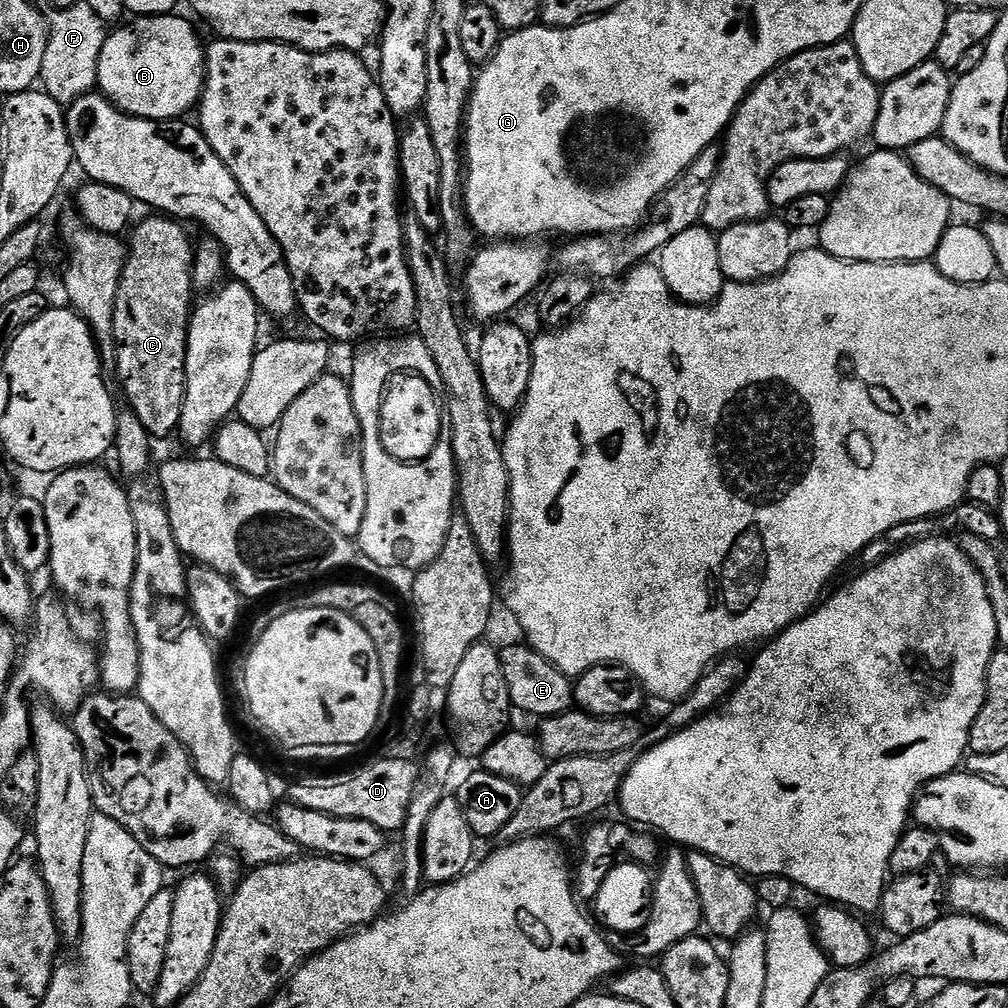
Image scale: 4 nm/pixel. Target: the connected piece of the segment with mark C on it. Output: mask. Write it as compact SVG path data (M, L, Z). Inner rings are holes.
M152 214L149 220L144 220L140 225L135 225L136 233L129 239L126 244L127 252L122 270L122 278L118 286L118 294L116 295L116 305L114 306L114 322L112 323L112 339L116 341L116 358L114 367L120 375L120 380L124 383L124 396L128 399L127 407L138 418L138 422L142 422L142 426L153 438L159 436L168 436L177 431L180 427L180 419L182 418L182 406L184 405L184 395L186 394L186 354L188 353L188 321L191 317L194 307L194 299L192 300L192 292L194 293L194 285L192 282L192 258L194 255L194 240L188 237L188 232L183 223L179 219L169 218L164 214Z

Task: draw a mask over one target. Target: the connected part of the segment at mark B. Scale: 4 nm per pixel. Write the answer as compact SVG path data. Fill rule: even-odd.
M179 14L142 16L133 19L133 24L107 33L102 54L98 58L99 91L116 108L129 116L147 120L175 120L183 117L200 103L200 93L204 90L204 61L206 48L196 37L192 24Z

